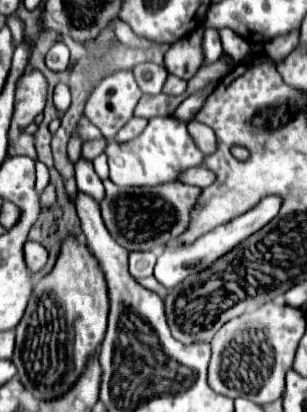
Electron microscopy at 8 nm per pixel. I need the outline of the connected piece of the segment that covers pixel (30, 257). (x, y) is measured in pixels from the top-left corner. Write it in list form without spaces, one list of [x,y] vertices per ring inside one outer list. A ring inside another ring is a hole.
[[[36,241],[24,243],[24,261],[32,273],[40,271],[44,267],[46,259],[48,259],[48,253],[44,251],[44,247],[40,243],[36,243]]]

